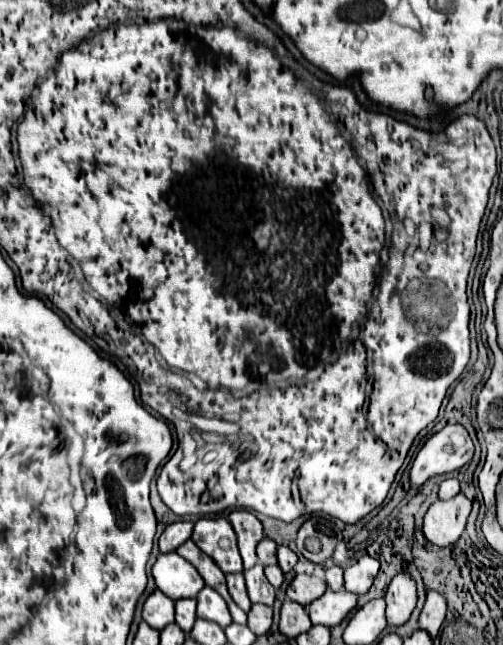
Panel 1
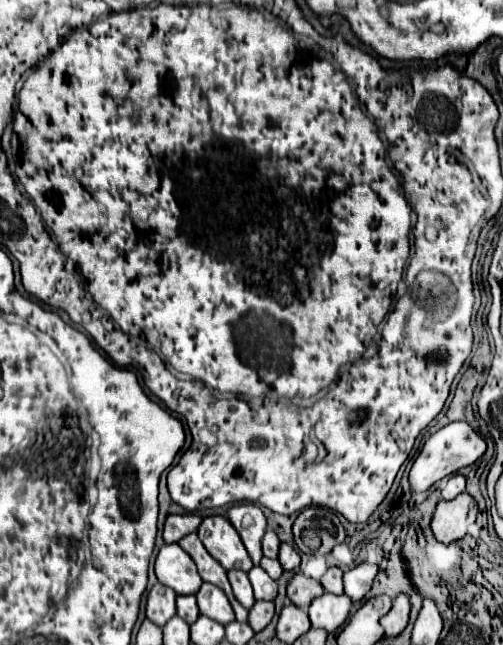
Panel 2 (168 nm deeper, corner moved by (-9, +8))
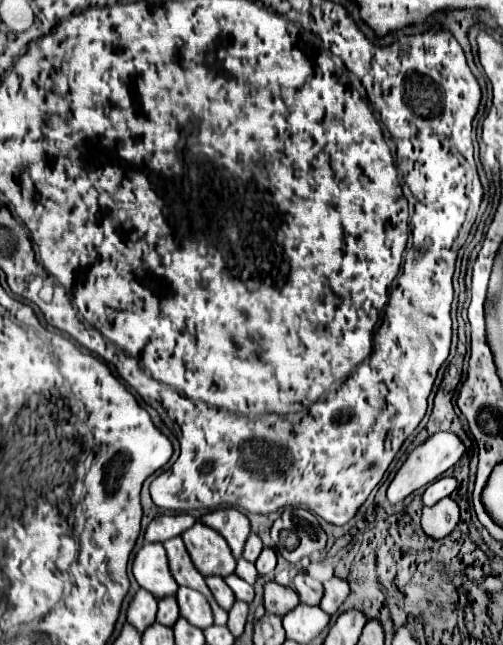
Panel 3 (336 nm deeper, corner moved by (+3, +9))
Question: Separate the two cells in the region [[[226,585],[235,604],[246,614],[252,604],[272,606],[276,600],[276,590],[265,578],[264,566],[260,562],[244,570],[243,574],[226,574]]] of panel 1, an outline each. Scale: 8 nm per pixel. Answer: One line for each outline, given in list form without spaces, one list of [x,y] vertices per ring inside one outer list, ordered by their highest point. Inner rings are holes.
[[[257,562],[253,568],[244,570],[243,577],[251,603],[272,606],[276,600],[276,590],[265,578],[263,564]]]
[[[241,573],[226,574],[226,585],[228,593],[244,613],[248,613],[252,607],[252,603],[247,596],[246,583]]]

